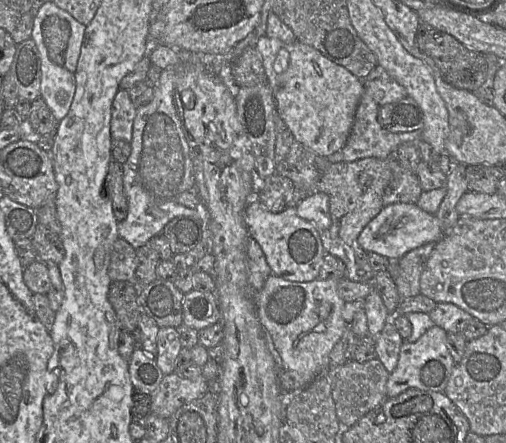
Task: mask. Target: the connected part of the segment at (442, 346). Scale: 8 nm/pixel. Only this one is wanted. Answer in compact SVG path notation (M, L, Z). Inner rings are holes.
M434 325L417 341L403 343L397 367L390 373L387 381L388 398L394 398L409 388L444 392L455 365L447 347L447 333L443 328Z

